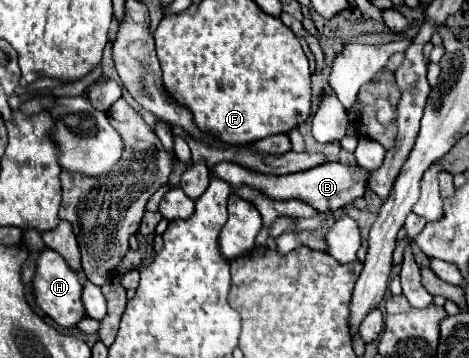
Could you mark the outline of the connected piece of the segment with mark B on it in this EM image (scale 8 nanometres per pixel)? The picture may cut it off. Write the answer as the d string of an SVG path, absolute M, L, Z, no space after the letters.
M220 162L214 166L212 174L216 178L222 178L224 182L230 184L232 192L236 192L240 186L250 186L258 192L264 192L268 198L274 200L290 200L290 198L298 198L310 206L314 206L320 212L330 212L330 210L338 210L342 206L354 204L360 198L364 198L364 192L368 188L368 178L370 178L370 170L356 166L346 166L340 162L326 162L320 164L312 170L304 170L300 174L288 174L288 176L268 176L268 174L260 174L254 170L248 170L244 166L238 166L234 162Z

